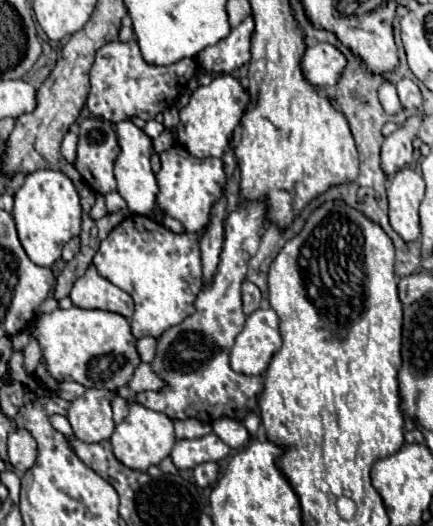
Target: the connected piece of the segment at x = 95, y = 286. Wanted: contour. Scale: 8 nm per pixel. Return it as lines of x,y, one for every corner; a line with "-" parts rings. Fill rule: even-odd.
90,266
86,270
86,274
74,282
70,300
78,308
110,310
110,312
118,312
126,318
130,318
134,312
132,298
124,290
120,290
118,286
114,286
112,282
102,278
94,266

